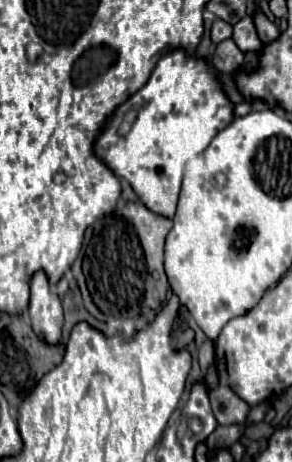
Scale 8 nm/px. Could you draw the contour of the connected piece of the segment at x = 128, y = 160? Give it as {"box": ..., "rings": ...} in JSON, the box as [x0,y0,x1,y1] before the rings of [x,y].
{"box":[96,51,232,217],"rings":[[[172,51],[158,61],[148,83],[116,109],[114,117],[106,123],[104,131],[96,139],[96,155],[118,177],[130,181],[132,189],[150,211],[164,217],[174,217],[186,163],[190,163],[194,155],[202,153],[214,135],[230,125],[232,119],[232,103],[220,91],[210,63],[196,57],[186,57],[184,51]]]}

